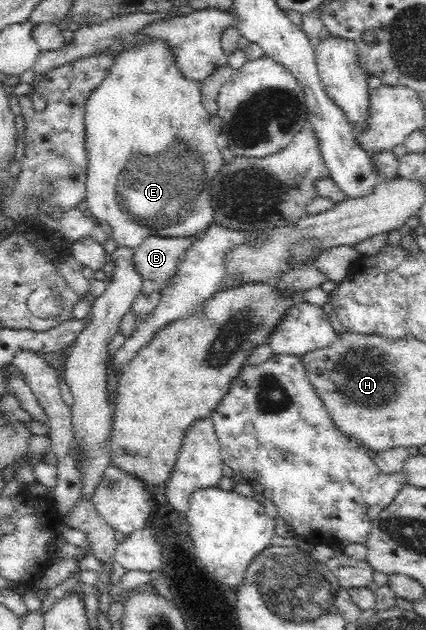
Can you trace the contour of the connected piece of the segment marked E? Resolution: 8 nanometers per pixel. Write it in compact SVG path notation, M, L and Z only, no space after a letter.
M155 38L149 39L147 43L135 43L129 40L125 51L117 54L115 65L107 72L103 82L91 92L91 96L86 101L84 111L85 149L87 149L88 160L86 197L84 198L87 204L86 212L98 218L104 228L108 228L112 232L111 240L114 240L117 245L130 249L137 248L144 238L187 238L189 235L202 232L214 220L214 208L210 203L210 194L213 191L212 184L215 175L224 160L221 157L221 149L217 145L219 135L211 125L211 117L202 103L200 83L183 78L178 68L175 67L175 56L171 55L167 43Z

